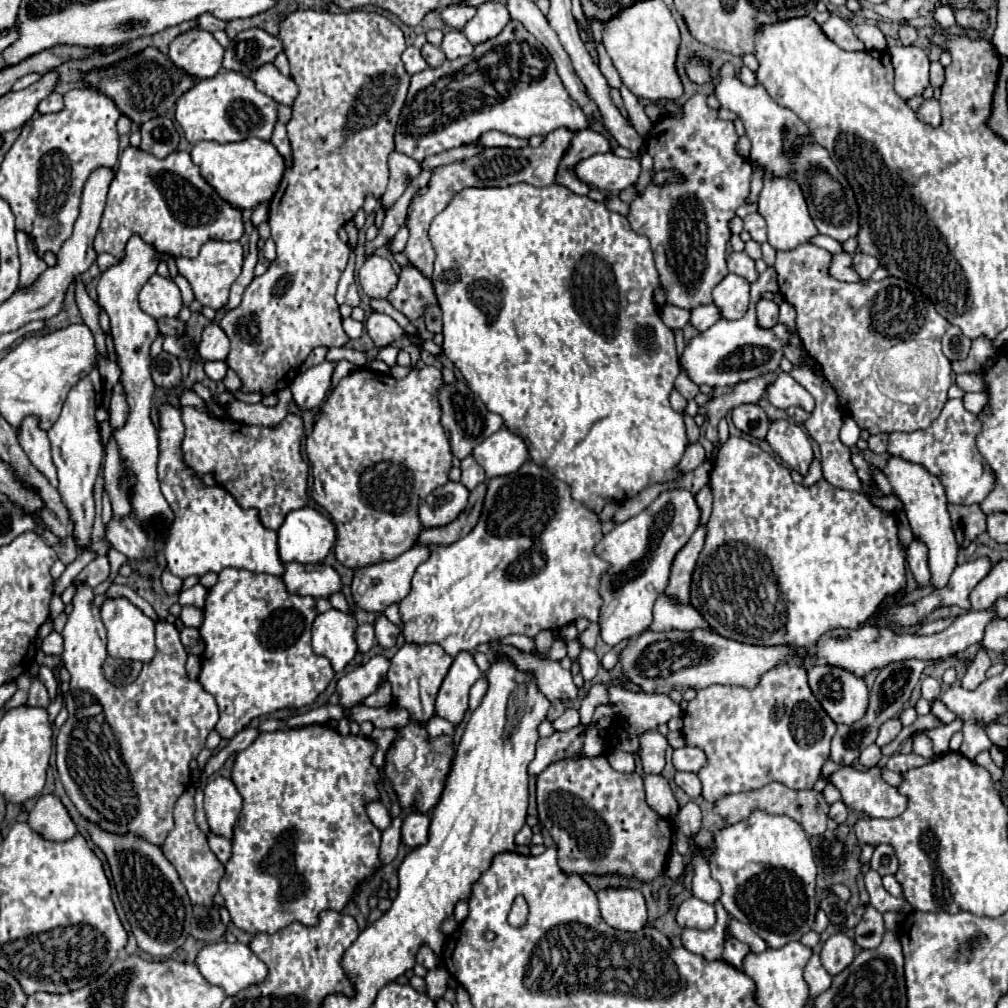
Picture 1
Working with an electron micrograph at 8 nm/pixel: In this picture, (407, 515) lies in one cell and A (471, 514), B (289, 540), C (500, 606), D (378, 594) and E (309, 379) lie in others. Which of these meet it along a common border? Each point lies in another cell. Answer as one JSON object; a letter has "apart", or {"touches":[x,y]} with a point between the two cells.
{"A":{"touches":[417,536]},"B":{"touches":[336,531]},"C":"apart","D":{"touches":[385,560]},"E":{"touches":[325,398]}}

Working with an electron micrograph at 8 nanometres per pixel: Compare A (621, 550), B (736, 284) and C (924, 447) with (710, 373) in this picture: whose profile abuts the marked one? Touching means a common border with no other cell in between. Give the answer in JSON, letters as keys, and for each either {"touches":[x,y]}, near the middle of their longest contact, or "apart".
{"A":"apart","B":{"touches":[737,318]},"C":"apart"}

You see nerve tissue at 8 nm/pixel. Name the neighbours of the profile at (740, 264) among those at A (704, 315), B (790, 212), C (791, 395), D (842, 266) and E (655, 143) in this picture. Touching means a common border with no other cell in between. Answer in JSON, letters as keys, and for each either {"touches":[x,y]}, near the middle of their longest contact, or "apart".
{"A":"apart","B":"apart","C":"apart","D":"apart","E":{"touches":[726,264]}}

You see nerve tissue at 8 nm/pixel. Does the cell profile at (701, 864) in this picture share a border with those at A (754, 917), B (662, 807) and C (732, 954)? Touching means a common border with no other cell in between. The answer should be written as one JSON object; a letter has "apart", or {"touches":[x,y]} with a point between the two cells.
{"A":{"touches":[715,880]},"B":"apart","C":"apart"}

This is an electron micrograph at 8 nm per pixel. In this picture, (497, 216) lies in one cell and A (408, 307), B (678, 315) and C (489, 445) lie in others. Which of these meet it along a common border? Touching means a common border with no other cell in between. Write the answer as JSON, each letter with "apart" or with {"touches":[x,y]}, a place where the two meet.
{"A":{"touches":[433,290]},"B":{"touches":[662,321]},"C":{"touches":[521,439]}}

